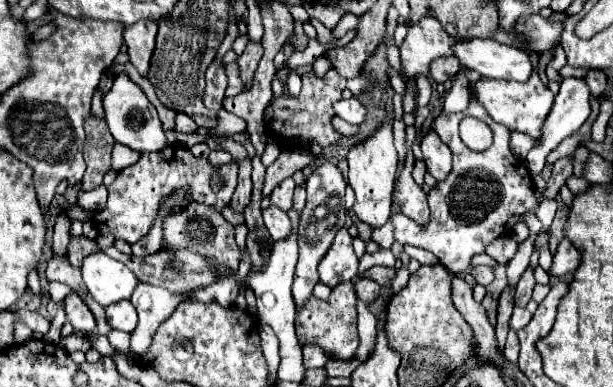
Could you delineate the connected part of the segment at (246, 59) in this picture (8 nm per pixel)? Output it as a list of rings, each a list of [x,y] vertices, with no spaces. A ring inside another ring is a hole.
[[[248,40],[244,54],[238,58],[238,64],[242,68],[242,80],[244,80],[246,88],[252,86],[252,76],[254,76],[254,70],[256,70],[256,64],[260,62],[260,58],[262,58],[262,44]]]

